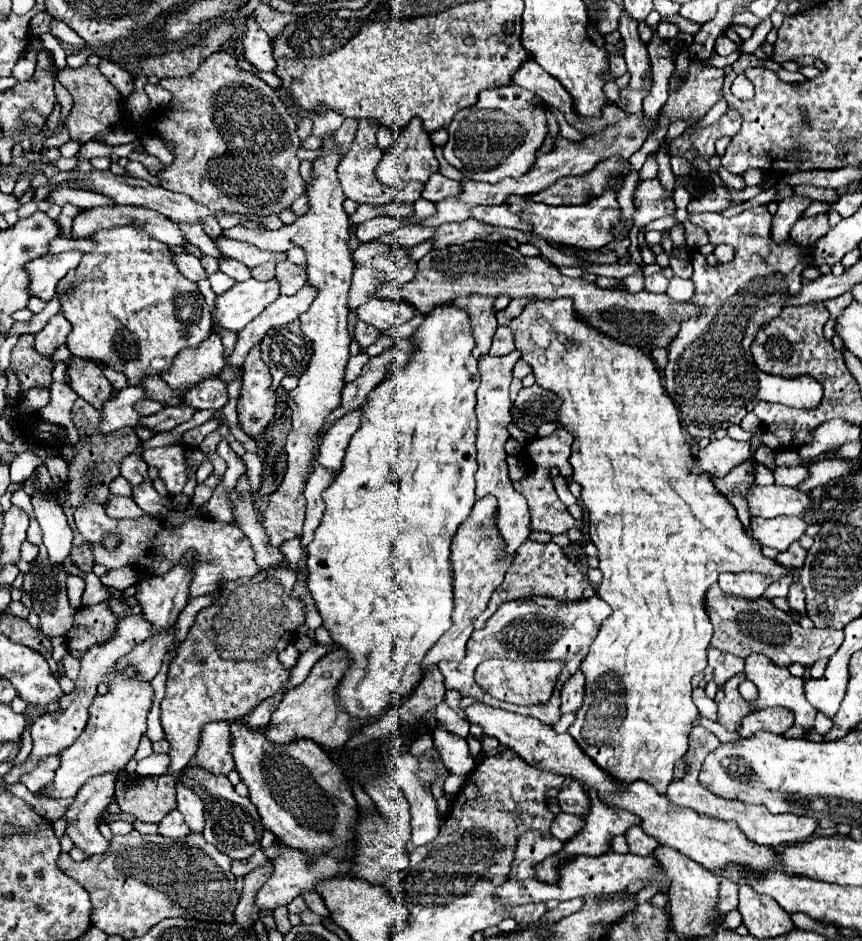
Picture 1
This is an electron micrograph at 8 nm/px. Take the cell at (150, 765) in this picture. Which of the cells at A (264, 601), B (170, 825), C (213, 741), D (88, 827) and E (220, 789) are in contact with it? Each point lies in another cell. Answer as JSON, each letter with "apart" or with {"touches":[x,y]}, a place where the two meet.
{"A":{"touches":[170,763]},"B":"apart","C":"apart","D":"apart","E":"apart"}

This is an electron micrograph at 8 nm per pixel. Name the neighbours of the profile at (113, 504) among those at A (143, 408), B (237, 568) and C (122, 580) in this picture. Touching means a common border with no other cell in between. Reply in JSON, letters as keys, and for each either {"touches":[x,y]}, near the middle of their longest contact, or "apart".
{"A":"apart","B":{"touches":[121,518]},"C":"apart"}

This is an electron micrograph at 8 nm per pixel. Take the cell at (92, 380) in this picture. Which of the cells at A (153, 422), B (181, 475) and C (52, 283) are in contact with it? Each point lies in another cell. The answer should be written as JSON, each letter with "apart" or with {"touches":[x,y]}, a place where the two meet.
{"A":"apart","B":"apart","C":"apart"}

